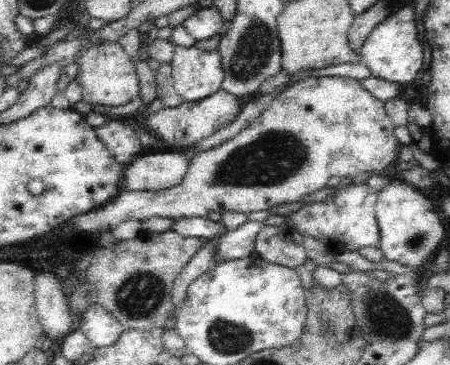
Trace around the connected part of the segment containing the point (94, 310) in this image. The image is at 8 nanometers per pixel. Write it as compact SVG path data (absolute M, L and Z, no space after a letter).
M95 303L84 310L75 328L85 334L95 349L115 344L125 330L122 324L109 314L109 311Z

